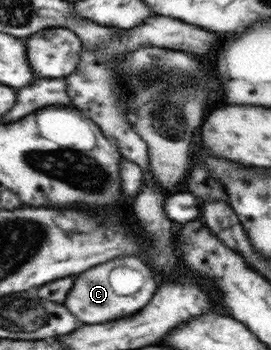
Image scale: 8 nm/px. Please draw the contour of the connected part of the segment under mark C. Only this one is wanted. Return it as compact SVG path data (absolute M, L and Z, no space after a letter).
M115 257L111 261L95 265L95 269L87 269L87 273L79 273L79 277L73 279L73 287L69 289L63 305L81 323L105 323L137 313L141 307L149 303L155 289L157 285L153 281L153 273L139 261L139 258Z

